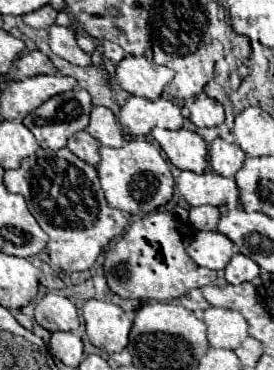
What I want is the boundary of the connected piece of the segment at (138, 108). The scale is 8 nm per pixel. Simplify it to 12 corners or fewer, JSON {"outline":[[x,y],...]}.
{"outline":[[130,96],[120,126],[130,136],[182,128],[182,112],[166,98]]}

